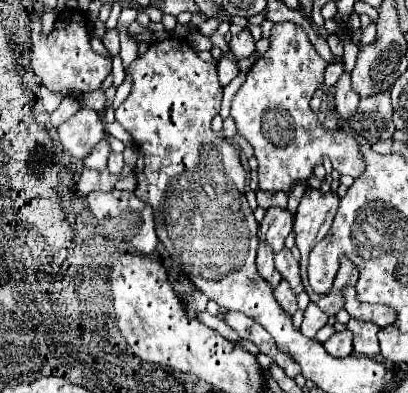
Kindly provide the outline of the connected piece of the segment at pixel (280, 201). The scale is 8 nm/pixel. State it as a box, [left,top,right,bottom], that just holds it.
[256,191,288,209]

